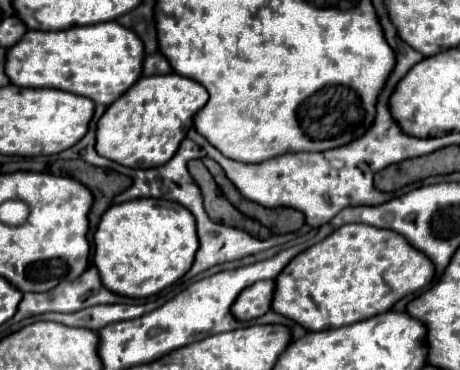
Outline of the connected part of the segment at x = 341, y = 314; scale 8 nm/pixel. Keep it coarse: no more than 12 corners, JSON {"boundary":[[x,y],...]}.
{"boundary":[[338,227],[276,277],[272,309],[324,331],[436,277],[400,233]]}

